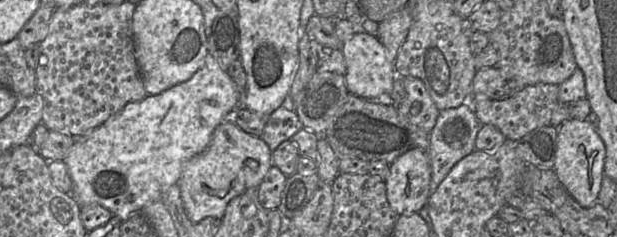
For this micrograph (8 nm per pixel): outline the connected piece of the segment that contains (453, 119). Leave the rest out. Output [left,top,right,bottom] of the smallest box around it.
[428,100,483,197]

